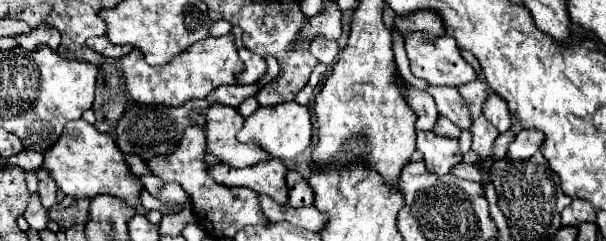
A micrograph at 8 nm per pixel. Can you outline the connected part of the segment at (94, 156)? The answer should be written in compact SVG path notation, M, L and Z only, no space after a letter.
M74 120L64 126L58 142L44 152L44 168L50 170L50 176L58 182L58 188L66 196L74 198L74 202L84 198L92 200L100 194L108 194L124 200L136 210L136 214L148 214L148 210L140 204L140 178L130 172L124 154L120 152L120 148L114 146L116 142L114 138L110 138L110 134L100 134L92 124L84 120Z

